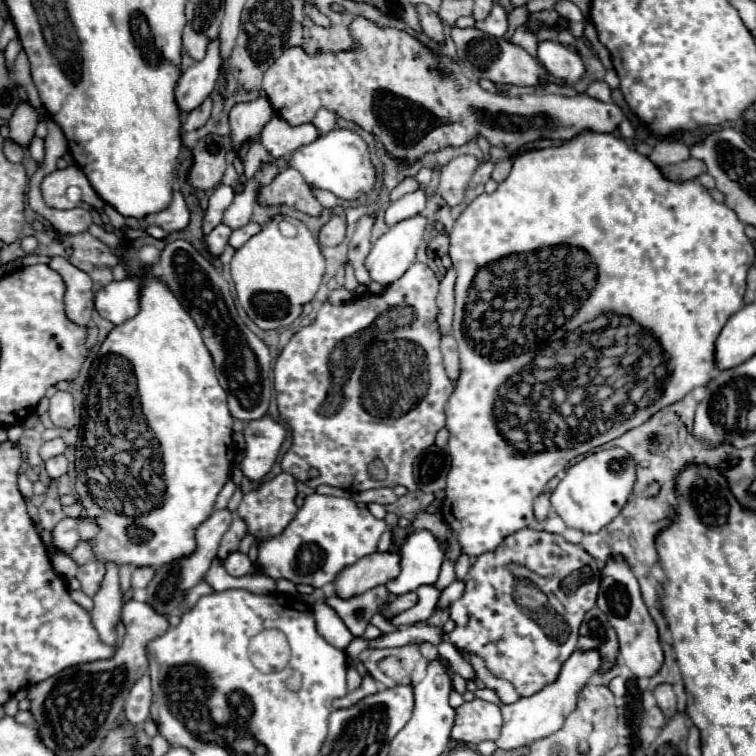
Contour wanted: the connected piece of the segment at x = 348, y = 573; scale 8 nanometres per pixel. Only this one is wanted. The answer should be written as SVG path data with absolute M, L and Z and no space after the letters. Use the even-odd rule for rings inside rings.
M373 553L359 559L351 569L345 569L335 581L335 593L339 597L353 597L355 593L365 593L377 585L385 585L389 579L395 579L401 569L399 553Z

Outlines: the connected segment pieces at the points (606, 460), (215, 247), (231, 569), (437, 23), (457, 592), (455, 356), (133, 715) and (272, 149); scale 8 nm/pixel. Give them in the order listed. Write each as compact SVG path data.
M601 449L583 457L579 463L567 469L567 475L551 493L551 505L569 527L579 529L583 533L597 533L621 513L621 509L631 497L635 481L637 463L625 449Z
M219 223L219 225L205 237L205 243L207 243L209 251L211 251L213 255L221 255L223 249L225 249L225 245L227 245L229 235L231 235L231 229L229 229L225 223Z
M233 551L233 553L229 553L223 565L225 565L227 573L231 573L231 575L235 575L235 577L249 575L249 573L253 571L253 563L251 563L251 559L249 559L245 553L241 553L241 551Z
M419 5L419 19L421 19L421 27L423 27L423 33L435 41L437 45L443 45L445 43L445 33L443 33L443 23L439 19L439 15L435 11L431 11L427 5Z
M457 579L457 581L453 581L447 589L443 589L437 609L445 609L445 605L449 605L449 603L457 601L457 599L463 595L463 589L465 589L465 581L459 581L459 579Z
M453 335L441 337L441 353L443 353L443 361L445 361L445 371L447 371L449 379L455 381L459 377L459 351L457 351L457 341Z
M143 675L129 691L129 697L125 701L125 717L135 725L143 723L149 717L149 703L151 703L151 681L149 675Z
M273 115L261 131L261 143L273 157L291 155L299 147L315 141L315 137L319 137L319 131L311 123L291 127L279 115Z

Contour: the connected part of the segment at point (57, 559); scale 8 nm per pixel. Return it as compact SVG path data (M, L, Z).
M43 531L43 543L47 545L47 551L49 551L49 555L51 555L51 561L53 561L55 569L59 569L59 573L63 573L65 579L75 577L75 573L77 573L77 563L73 561L73 557L71 557L69 553L63 553L63 551L59 551L59 549L53 545L51 531Z

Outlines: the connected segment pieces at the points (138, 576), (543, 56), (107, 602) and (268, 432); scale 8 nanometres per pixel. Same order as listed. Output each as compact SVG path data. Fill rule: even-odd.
M135 567L133 577L131 577L131 587L147 587L153 573L155 573L153 567Z
M539 41L537 59L545 65L551 75L565 79L569 85L579 81L585 71L579 55L569 47L561 45L559 41Z
M105 563L107 573L99 587L99 591L93 597L93 611L91 617L95 621L95 629L99 631L99 637L103 643L113 645L117 641L117 623L121 617L121 587L119 587L119 565L117 563Z
M265 415L247 423L243 437L245 457L241 461L241 471L249 481L263 481L263 477L273 469L277 461L281 445L287 437L287 427Z

